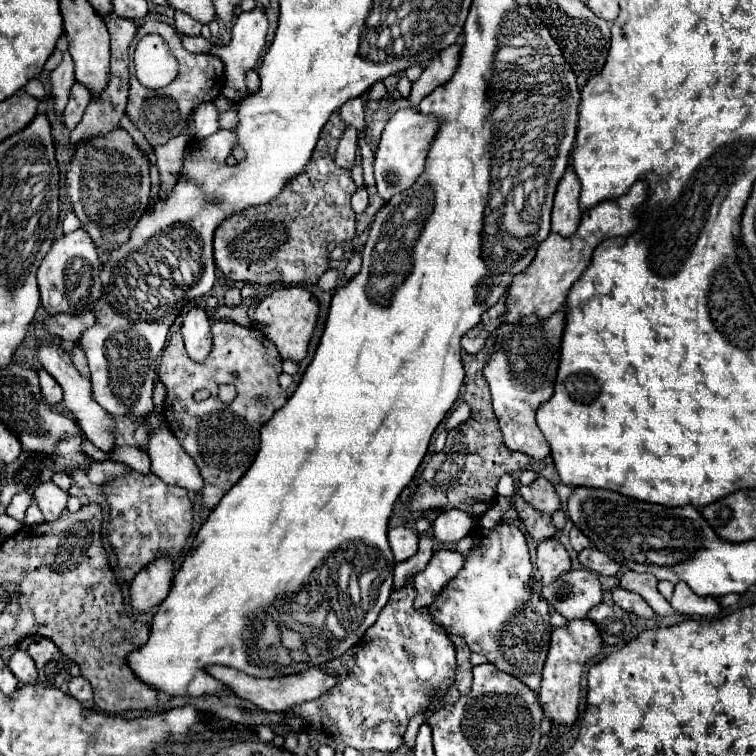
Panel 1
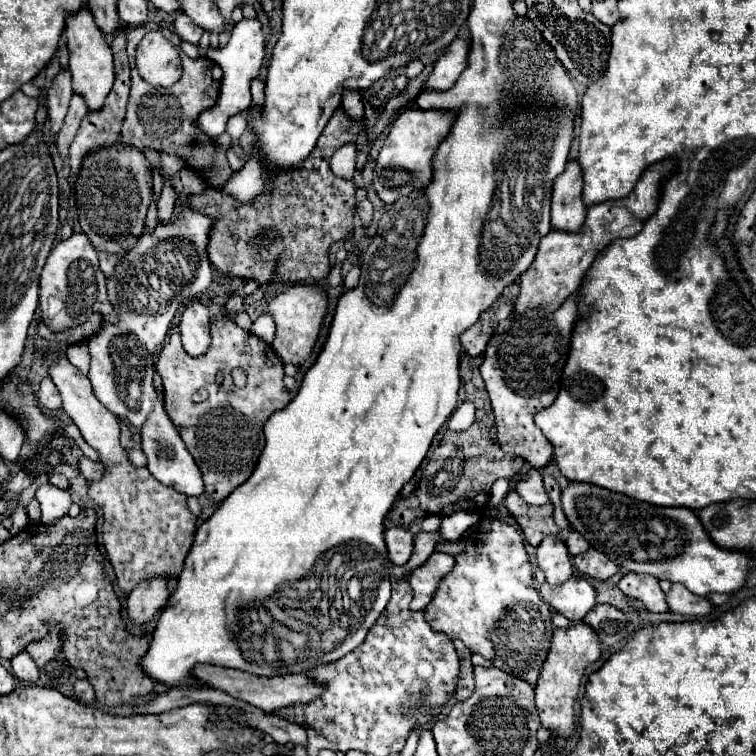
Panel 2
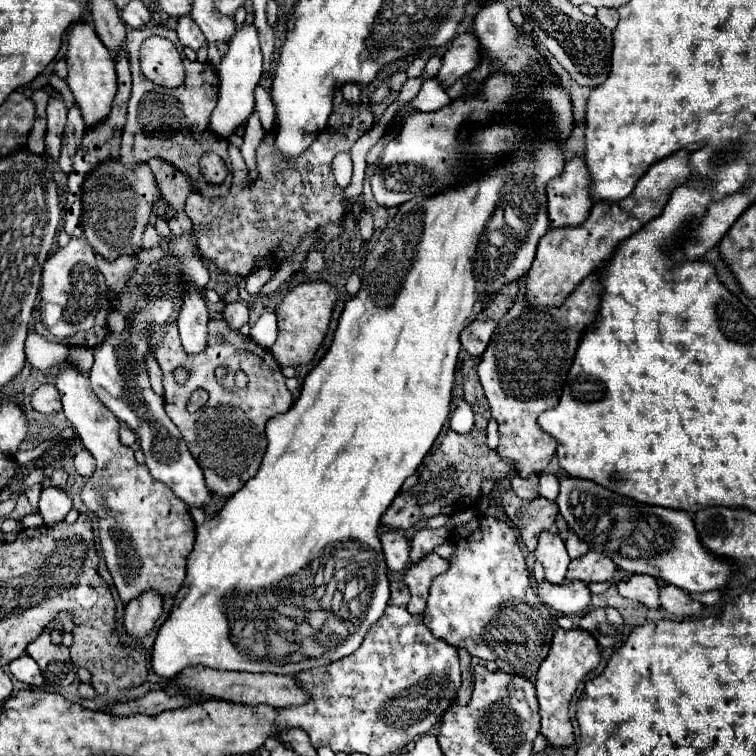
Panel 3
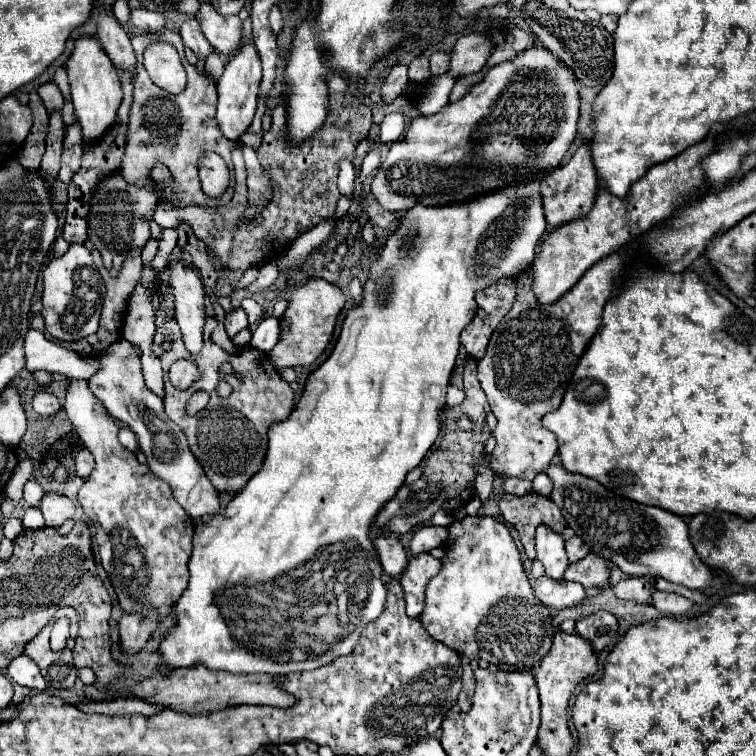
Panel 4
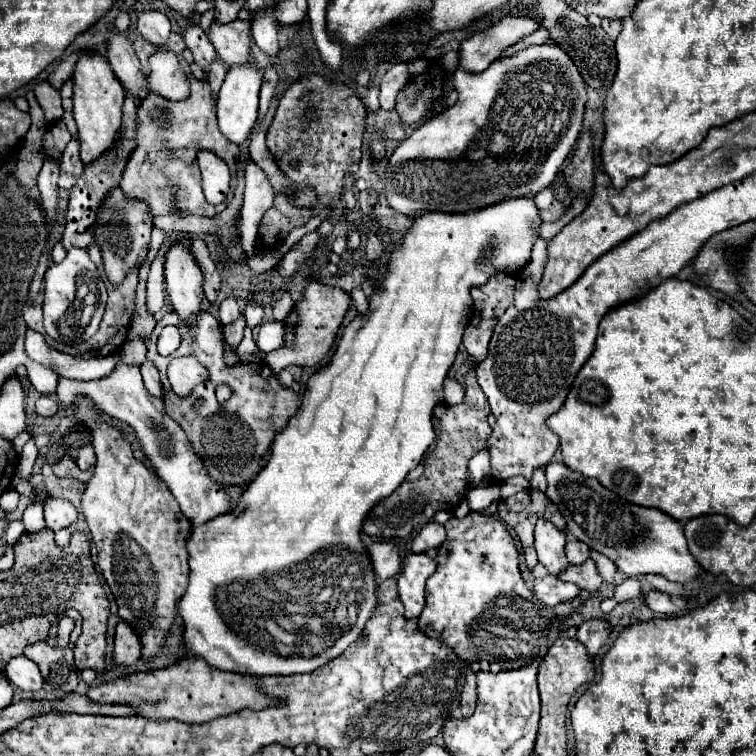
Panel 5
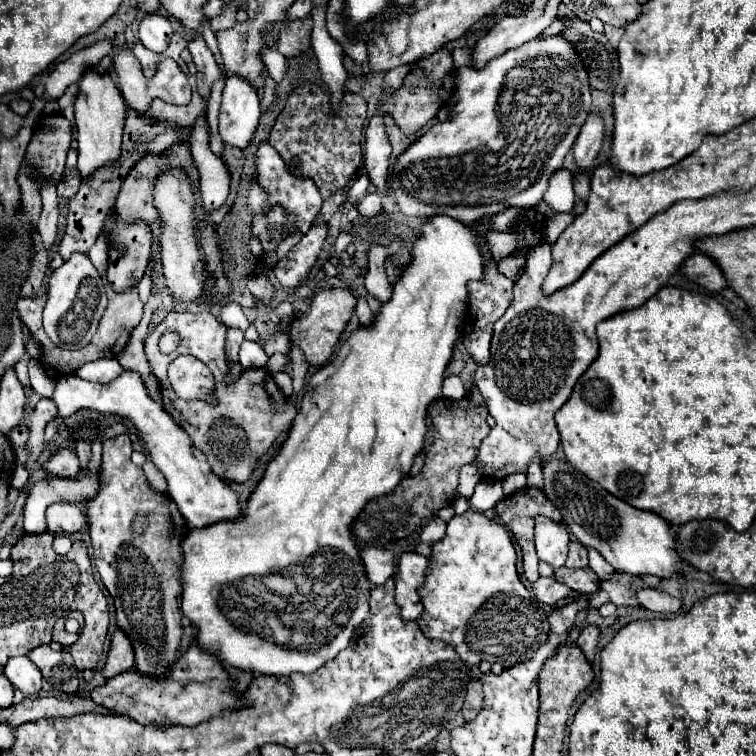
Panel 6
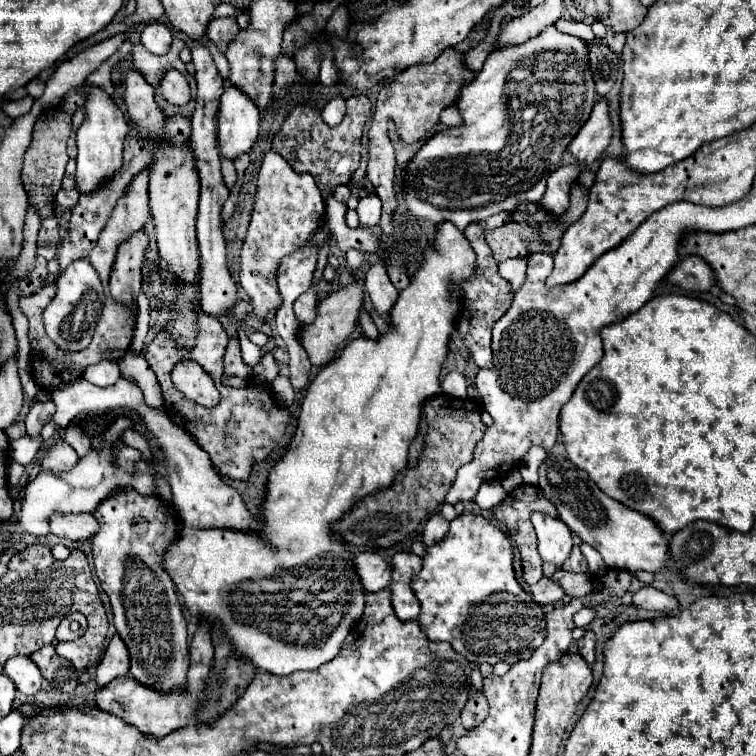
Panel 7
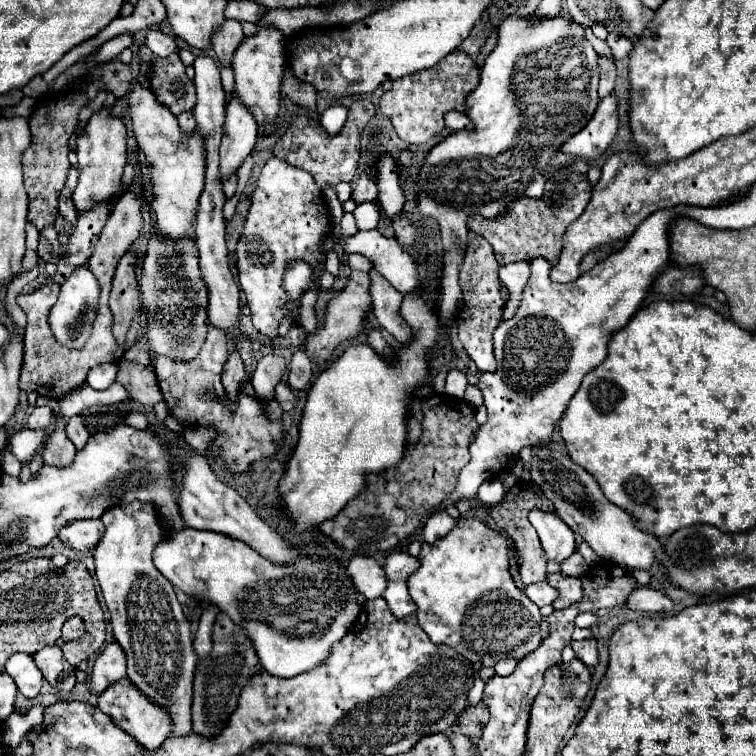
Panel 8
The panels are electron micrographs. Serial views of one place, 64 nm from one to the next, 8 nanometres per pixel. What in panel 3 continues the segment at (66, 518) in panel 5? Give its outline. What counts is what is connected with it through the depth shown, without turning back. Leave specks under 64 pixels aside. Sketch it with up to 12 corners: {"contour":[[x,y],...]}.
{"contour":[[44,488],[40,516],[46,526],[66,518],[72,500],[60,488]]}

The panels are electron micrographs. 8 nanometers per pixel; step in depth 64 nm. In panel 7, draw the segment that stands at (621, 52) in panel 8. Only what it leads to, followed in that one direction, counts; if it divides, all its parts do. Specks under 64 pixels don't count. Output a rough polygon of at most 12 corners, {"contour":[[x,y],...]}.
{"contour":[[608,30],[604,40],[612,52],[620,54],[626,42],[622,32]]}

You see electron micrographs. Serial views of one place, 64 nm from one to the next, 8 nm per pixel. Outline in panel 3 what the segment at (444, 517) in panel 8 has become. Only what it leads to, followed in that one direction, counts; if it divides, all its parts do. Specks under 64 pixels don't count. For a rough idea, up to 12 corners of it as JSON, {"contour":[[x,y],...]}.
{"contour":[[422,528],[410,544],[410,564],[446,542],[446,528]]}

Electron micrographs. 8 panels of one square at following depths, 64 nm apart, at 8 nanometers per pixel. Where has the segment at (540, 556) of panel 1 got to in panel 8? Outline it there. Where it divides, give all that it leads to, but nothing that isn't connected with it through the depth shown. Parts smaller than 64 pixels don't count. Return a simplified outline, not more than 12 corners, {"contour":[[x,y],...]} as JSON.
{"contour":[[532,510],[548,560],[564,562],[576,550],[574,532],[558,516]]}

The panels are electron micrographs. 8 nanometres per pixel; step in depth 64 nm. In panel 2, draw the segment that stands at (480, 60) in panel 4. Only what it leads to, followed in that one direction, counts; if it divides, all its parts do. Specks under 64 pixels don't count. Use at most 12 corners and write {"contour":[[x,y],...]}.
{"contour":[[456,38],[434,62],[422,90],[446,90],[468,64],[468,40]]}

